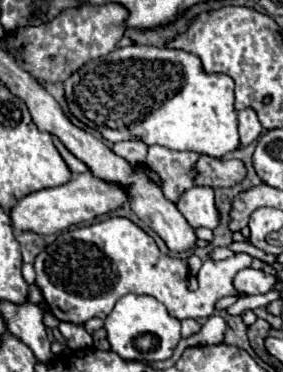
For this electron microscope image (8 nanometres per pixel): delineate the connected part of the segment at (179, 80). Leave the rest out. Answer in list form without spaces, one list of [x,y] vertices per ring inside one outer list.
[[[127,46],[127,48],[117,48],[113,52],[109,52],[109,56],[105,58],[97,58],[89,64],[85,64],[85,68],[77,70],[67,82],[65,82],[65,98],[69,104],[69,110],[73,112],[75,118],[79,118],[85,126],[95,128],[103,134],[105,140],[109,142],[121,142],[121,140],[133,140],[139,138],[143,140],[147,146],[159,144],[159,146],[167,146],[171,150],[191,150],[197,154],[207,154],[207,156],[215,156],[221,158],[233,150],[237,150],[241,146],[239,140],[239,130],[237,130],[237,112],[233,108],[235,96],[233,96],[233,80],[227,74],[207,74],[201,66],[201,60],[185,50],[171,50],[171,48],[153,48],[153,46]]]

